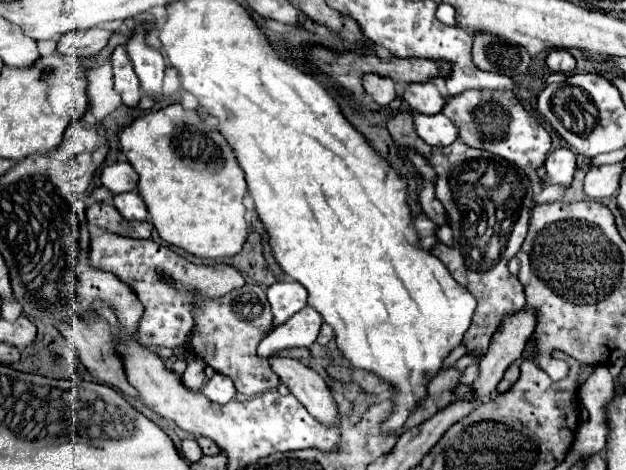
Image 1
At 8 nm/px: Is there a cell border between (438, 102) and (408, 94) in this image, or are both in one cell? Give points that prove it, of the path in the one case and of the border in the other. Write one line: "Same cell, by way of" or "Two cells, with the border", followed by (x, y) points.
Same cell, by way of (426, 109)

